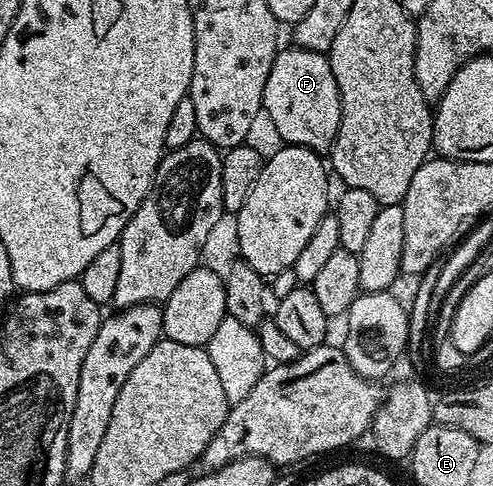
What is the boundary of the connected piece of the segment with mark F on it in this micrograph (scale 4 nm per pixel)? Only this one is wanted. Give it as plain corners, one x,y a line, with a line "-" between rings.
297,47
283,48
272,63
272,71
268,73
268,83
264,83
264,99
262,108
265,116
270,116
274,129
288,145
302,145
315,151
329,150
334,144
340,127
340,95
336,87
336,79
332,75
329,56
325,53
308,51

